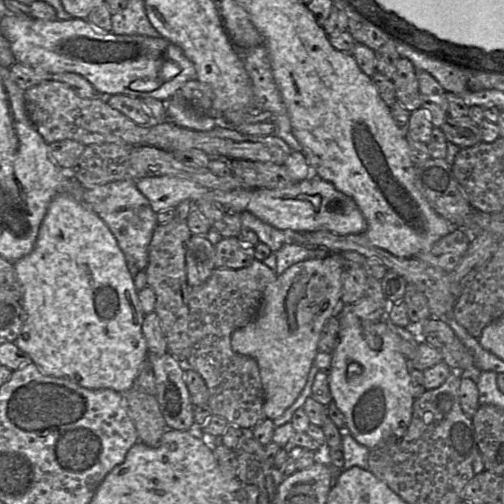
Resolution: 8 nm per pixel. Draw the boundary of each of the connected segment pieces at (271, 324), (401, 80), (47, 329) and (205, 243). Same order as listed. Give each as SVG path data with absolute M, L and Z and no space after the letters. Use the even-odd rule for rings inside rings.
M334 253L294 264L266 287L255 318L232 334L232 350L255 359L258 364L267 419L279 418L305 387L319 353L322 327L341 302L343 271L340 255Z
M405 58L397 60L397 76L393 76L396 85L396 99L409 112L421 108L419 84L413 64Z
M70 194L57 195L50 203L40 224L35 245L26 256L13 263L17 281L21 286L21 306L24 311L24 323L14 341L15 345L27 354L32 363L45 375L68 379L87 389L111 389L124 393L133 387L134 379L143 362L147 360L148 349L142 333L142 322L145 313L139 303L132 276L126 268L126 258L117 241L99 216L81 201Z
M191 235L186 243L186 284L197 286L208 279L214 266L214 245L206 235Z

